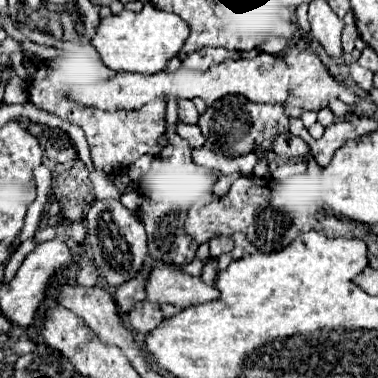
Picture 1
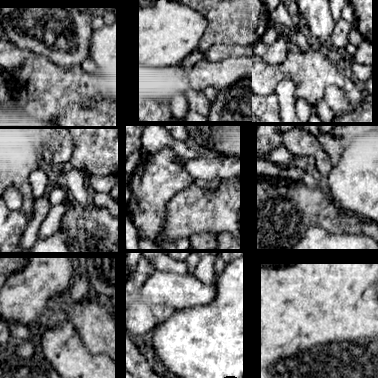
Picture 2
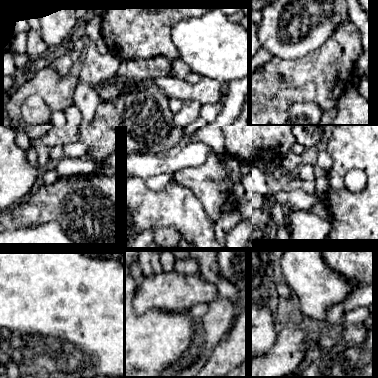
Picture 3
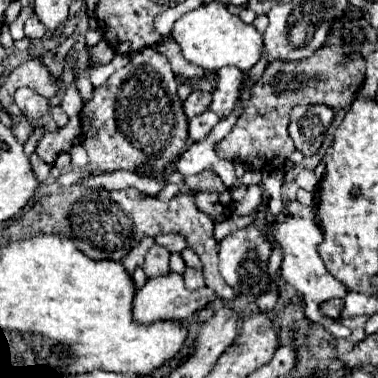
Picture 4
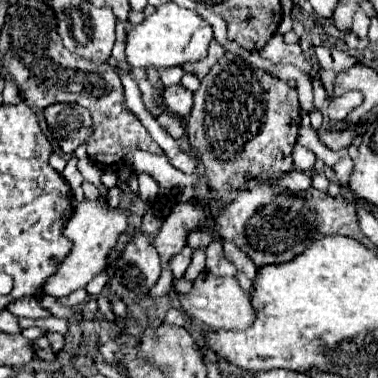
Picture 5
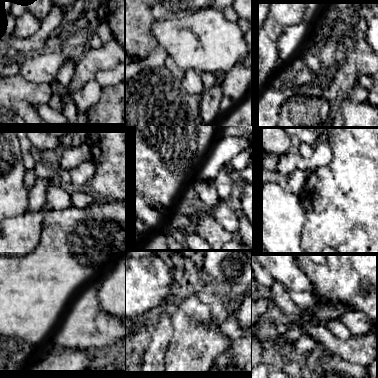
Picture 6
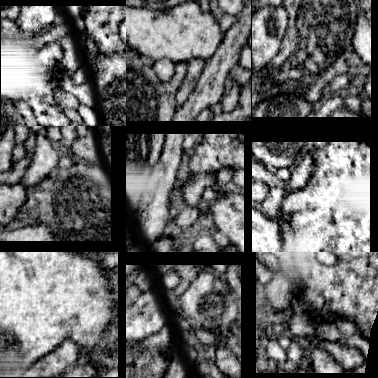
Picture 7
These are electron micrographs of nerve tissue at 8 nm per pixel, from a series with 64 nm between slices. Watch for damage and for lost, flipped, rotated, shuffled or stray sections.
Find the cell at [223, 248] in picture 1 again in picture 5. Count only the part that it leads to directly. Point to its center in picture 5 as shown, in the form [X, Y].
[198, 240]

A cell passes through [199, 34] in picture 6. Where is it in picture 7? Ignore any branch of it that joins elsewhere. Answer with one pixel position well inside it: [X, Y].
[184, 33]

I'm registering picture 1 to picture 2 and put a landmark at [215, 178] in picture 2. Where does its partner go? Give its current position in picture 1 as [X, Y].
[227, 181]

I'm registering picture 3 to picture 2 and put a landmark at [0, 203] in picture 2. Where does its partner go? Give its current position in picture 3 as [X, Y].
[367, 187]

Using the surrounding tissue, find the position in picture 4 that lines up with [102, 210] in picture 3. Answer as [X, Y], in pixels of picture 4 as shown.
[114, 219]

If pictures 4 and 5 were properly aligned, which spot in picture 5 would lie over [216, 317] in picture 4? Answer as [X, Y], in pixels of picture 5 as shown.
[161, 317]

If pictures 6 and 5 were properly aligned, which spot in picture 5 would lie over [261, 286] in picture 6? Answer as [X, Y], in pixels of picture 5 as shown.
[104, 290]

